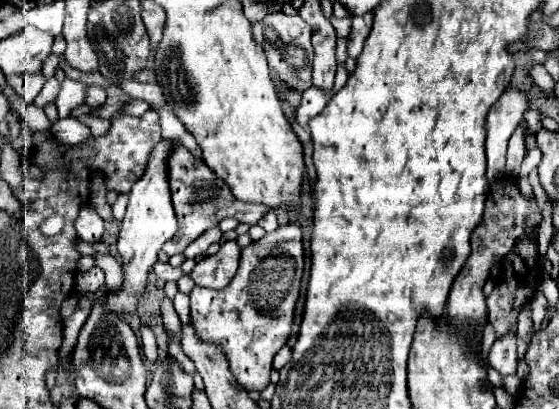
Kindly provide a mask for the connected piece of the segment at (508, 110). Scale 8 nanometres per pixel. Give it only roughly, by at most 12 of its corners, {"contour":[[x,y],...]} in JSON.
{"contour":[[506,91],[486,121],[488,181],[504,175],[506,145],[528,93]]}

